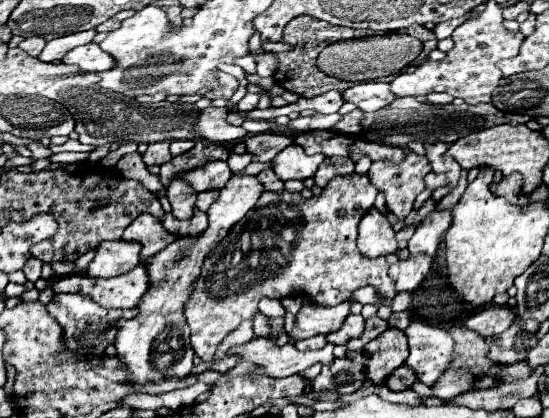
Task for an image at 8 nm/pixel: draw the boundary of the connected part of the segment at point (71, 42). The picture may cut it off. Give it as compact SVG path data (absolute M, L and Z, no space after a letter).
M91 29L91 31L81 31L81 33L75 33L75 35L65 35L65 37L53 39L53 41L47 43L47 47L39 55L39 59L41 61L59 61L61 57L65 57L65 53L69 49L75 49L75 47L85 45L85 43L93 43L95 35L97 35L97 31Z

